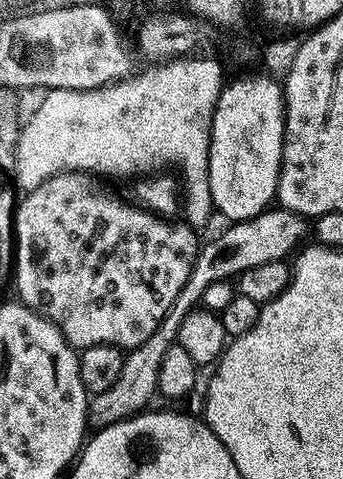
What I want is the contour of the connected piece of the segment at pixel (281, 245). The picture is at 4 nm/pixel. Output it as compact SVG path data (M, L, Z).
M271 206L252 220L241 220L227 226L216 240L211 240L208 244L206 241L200 247L195 267L192 268L185 286L179 291L173 306L160 322L159 329L145 342L141 342L141 346L126 353L121 374L117 374L117 380L107 390L96 392L88 399L88 425L95 430L107 428L111 424L127 419L128 416L142 413L150 405L147 403L150 402L151 395L155 396L157 392L157 370L161 370L161 358L168 346L178 341L179 327L185 314L191 312L191 309L202 301L199 299L211 284L211 271L214 268L219 276L234 277L236 274L246 272L248 268L256 268L265 262L287 260L290 252L294 253L300 247L299 239L303 236L303 224L304 217L289 211L288 208Z

